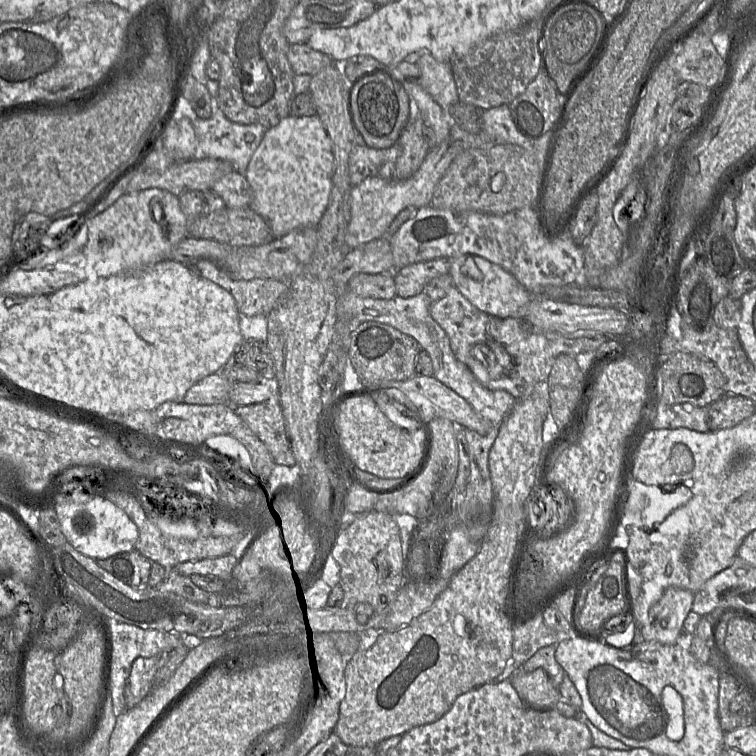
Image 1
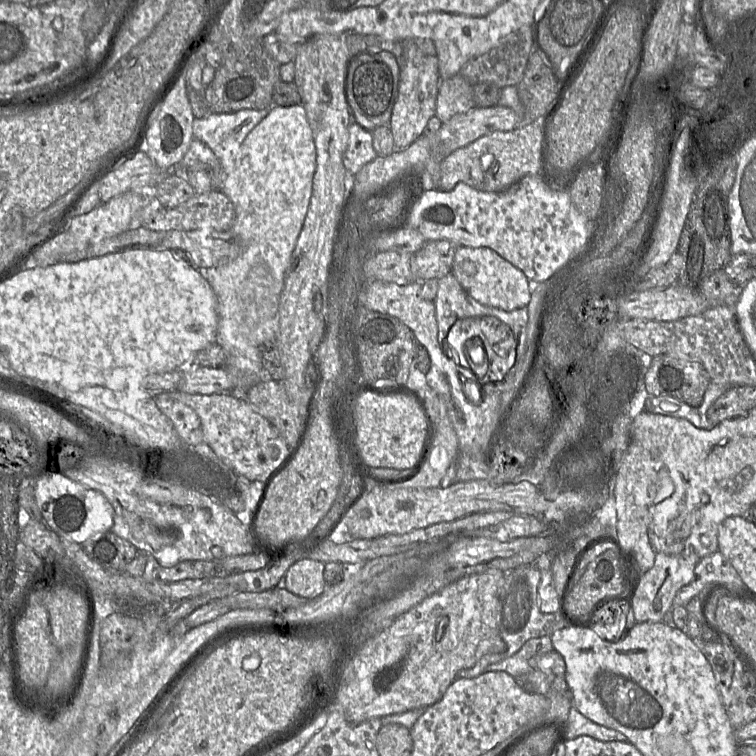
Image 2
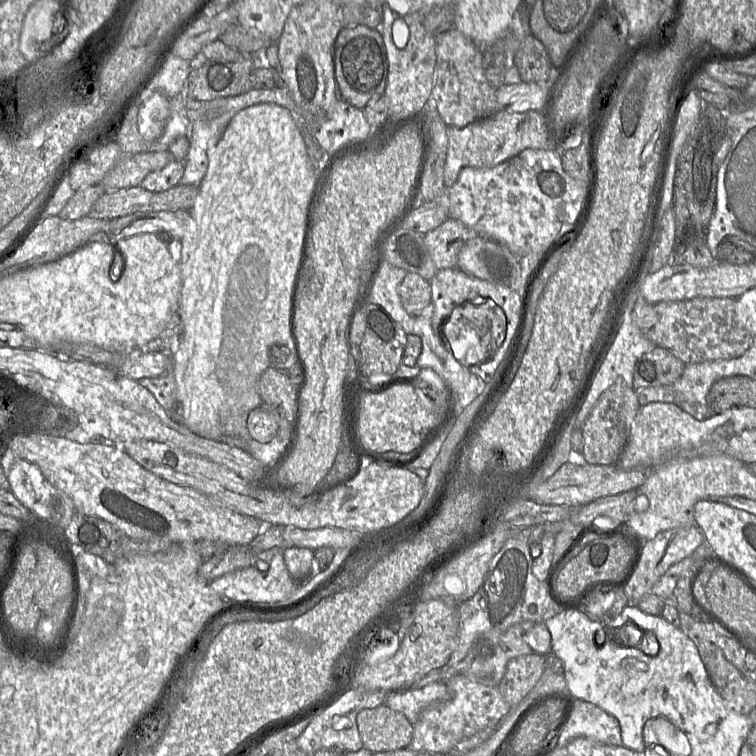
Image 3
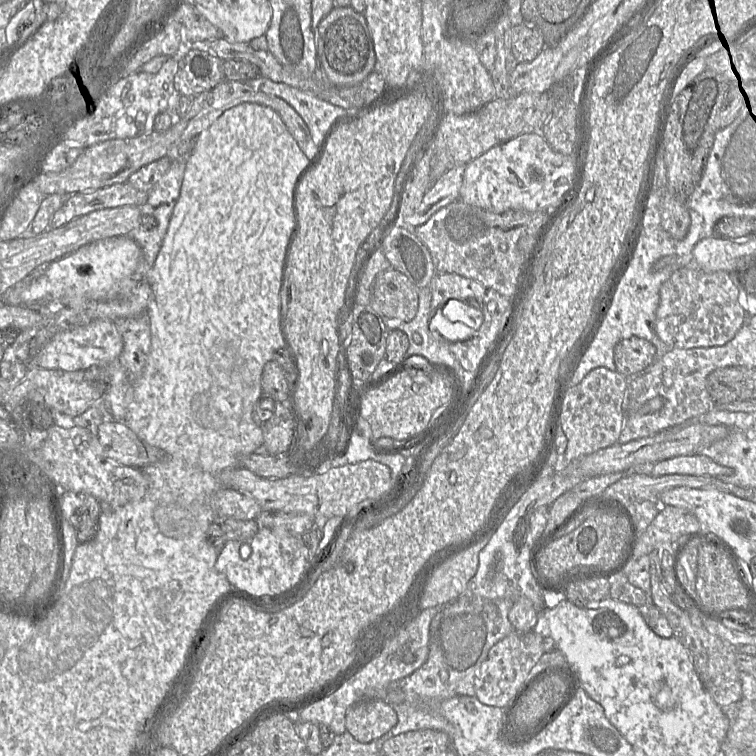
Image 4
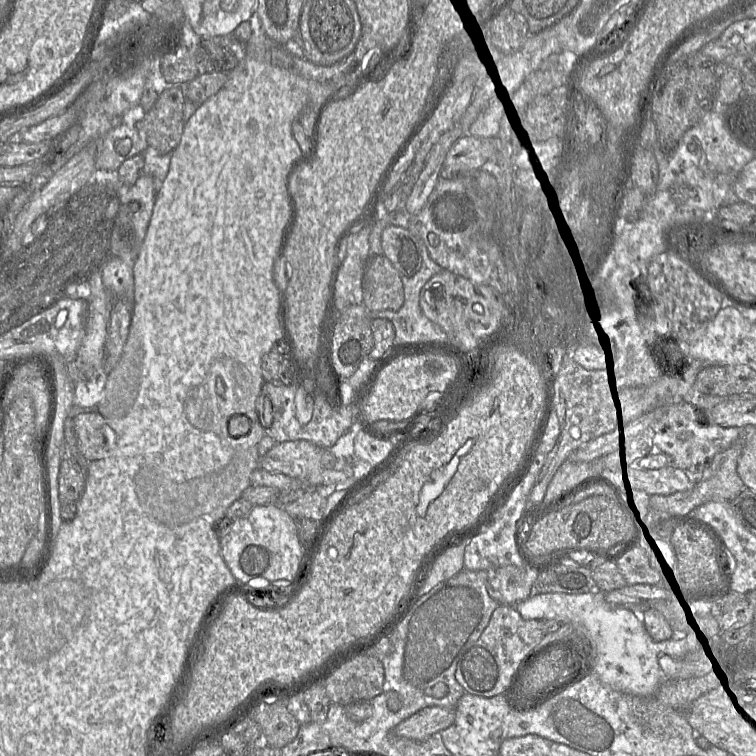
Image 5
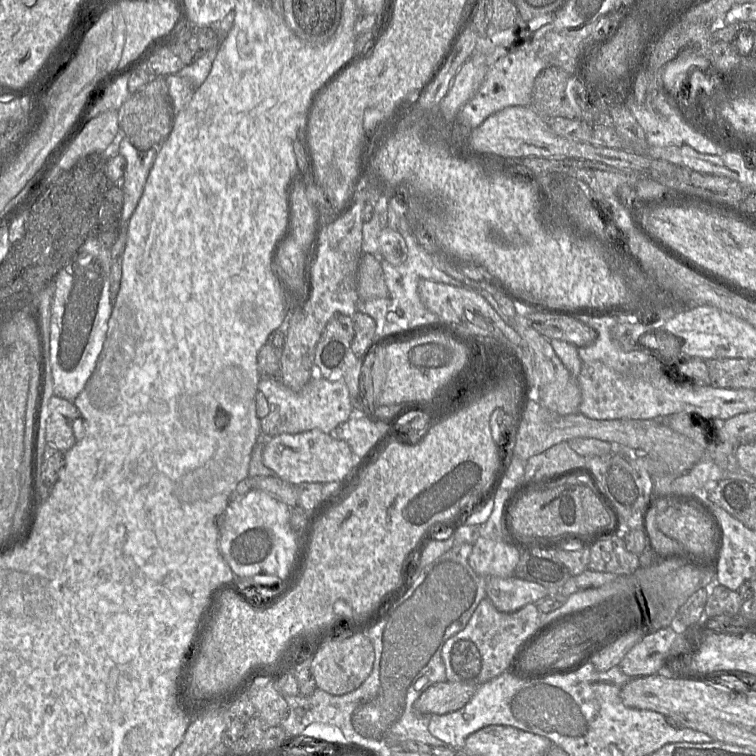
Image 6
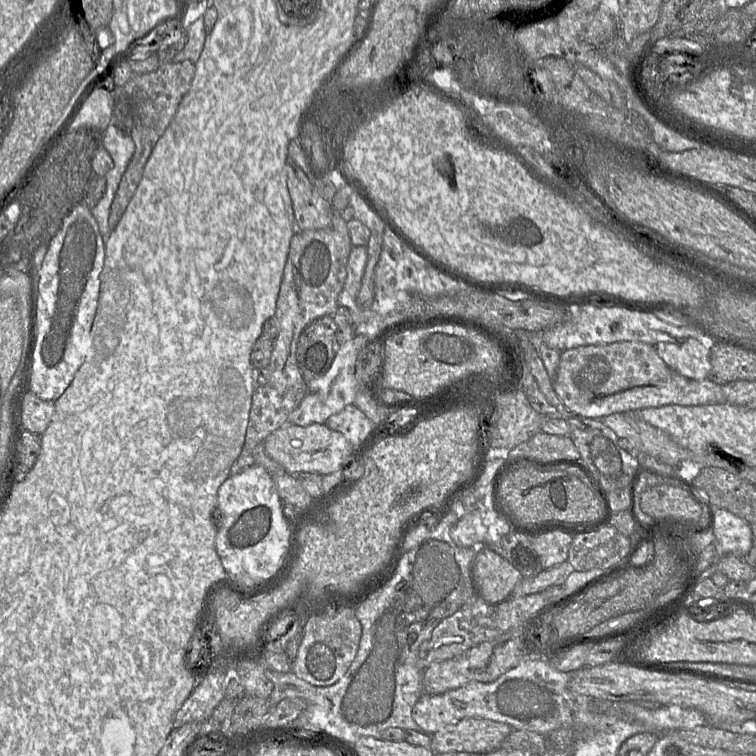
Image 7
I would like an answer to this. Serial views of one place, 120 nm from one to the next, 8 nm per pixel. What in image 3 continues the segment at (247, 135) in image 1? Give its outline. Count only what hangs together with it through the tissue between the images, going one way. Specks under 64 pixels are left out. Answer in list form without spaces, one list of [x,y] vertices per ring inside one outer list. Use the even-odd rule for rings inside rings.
[[[285,86],[273,89],[255,89],[252,88],[248,92],[232,97],[217,98],[211,102],[202,102],[203,104],[198,110],[188,110],[193,128],[193,138],[187,151],[186,160],[184,162],[184,172],[181,178],[181,185],[198,187],[202,182],[208,166],[208,157],[211,150],[222,137],[227,125],[233,116],[248,107],[258,104],[275,103],[290,110],[294,119],[299,109],[289,91]]]

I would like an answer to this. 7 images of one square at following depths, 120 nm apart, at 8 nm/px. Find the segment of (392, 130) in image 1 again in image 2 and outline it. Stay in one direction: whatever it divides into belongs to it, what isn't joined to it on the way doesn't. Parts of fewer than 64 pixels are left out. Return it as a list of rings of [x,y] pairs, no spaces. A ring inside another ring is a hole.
[[[387,49],[377,53],[360,53],[350,58],[345,94],[353,121],[370,132],[379,126],[388,125],[398,95],[399,78],[399,64]]]

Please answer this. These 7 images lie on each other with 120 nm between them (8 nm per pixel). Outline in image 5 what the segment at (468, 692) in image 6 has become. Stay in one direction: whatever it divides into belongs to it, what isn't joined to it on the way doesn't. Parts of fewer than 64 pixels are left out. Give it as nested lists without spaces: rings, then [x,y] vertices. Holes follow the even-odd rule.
[[[430,706],[402,721],[394,728],[394,733],[399,737],[424,741],[451,726],[454,720],[455,708]]]

